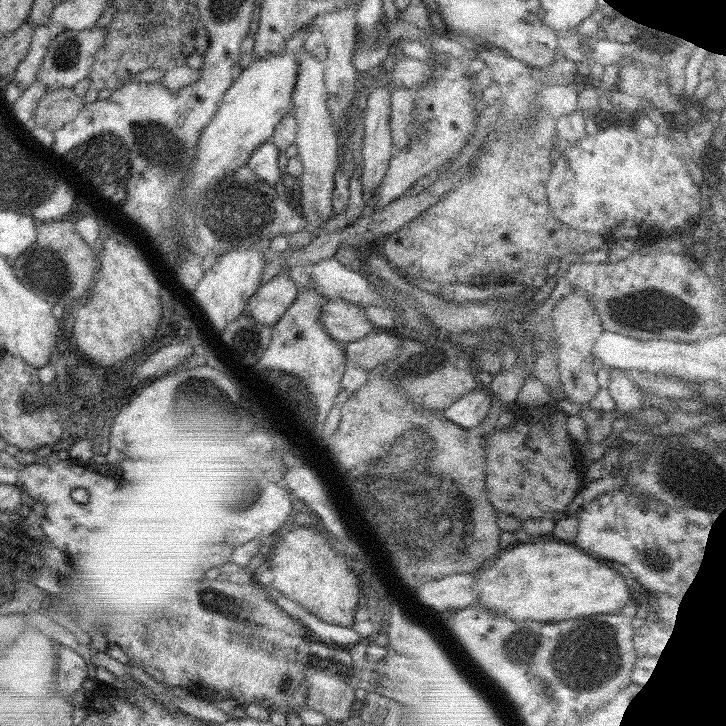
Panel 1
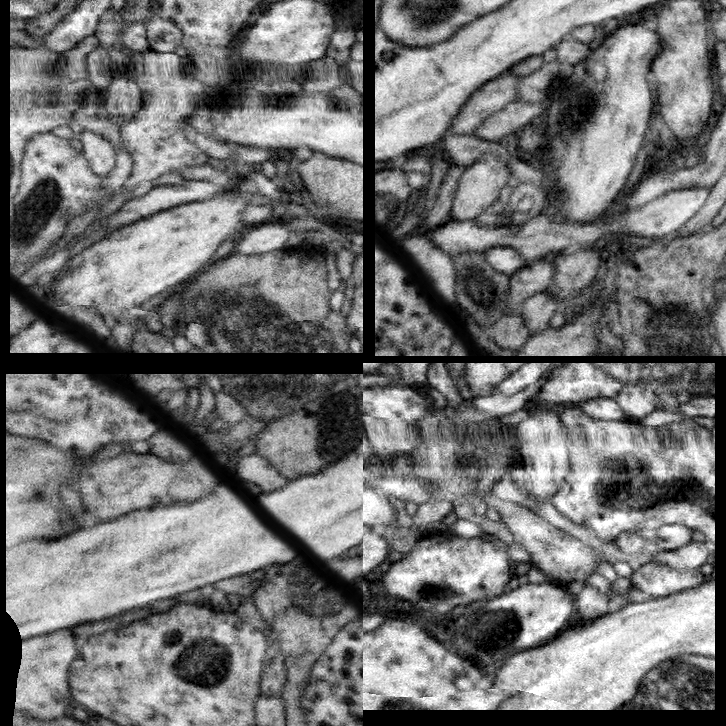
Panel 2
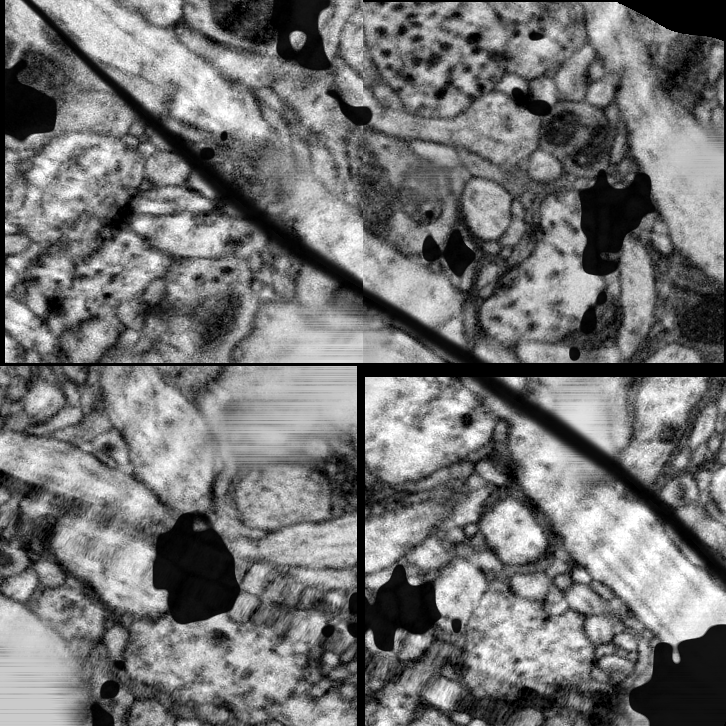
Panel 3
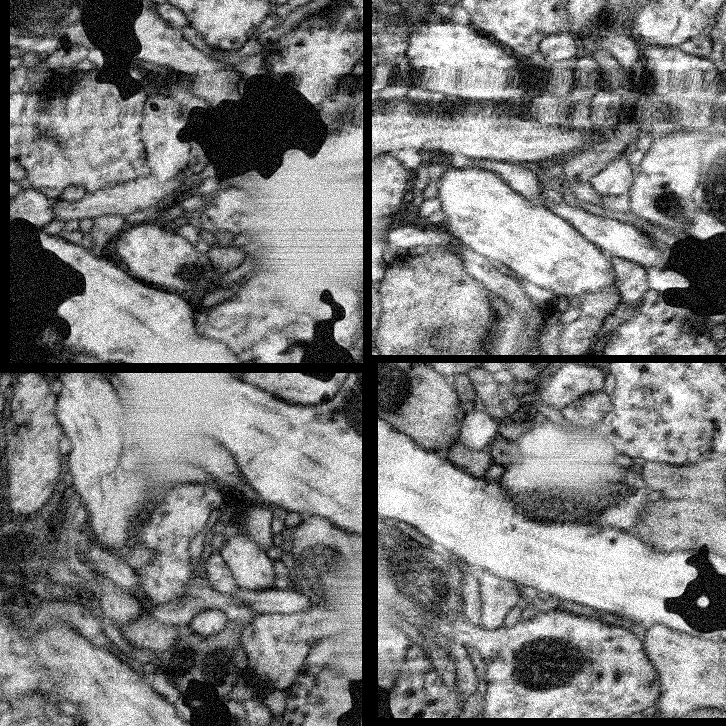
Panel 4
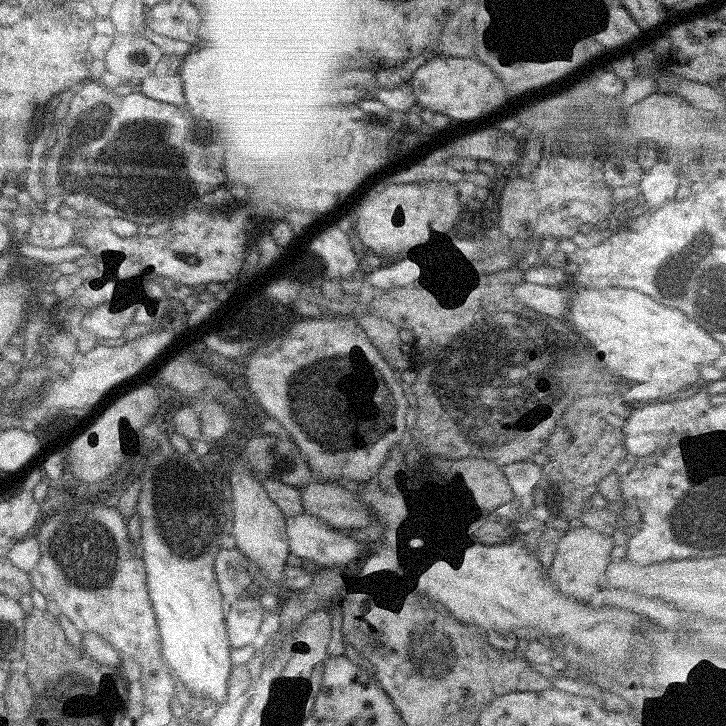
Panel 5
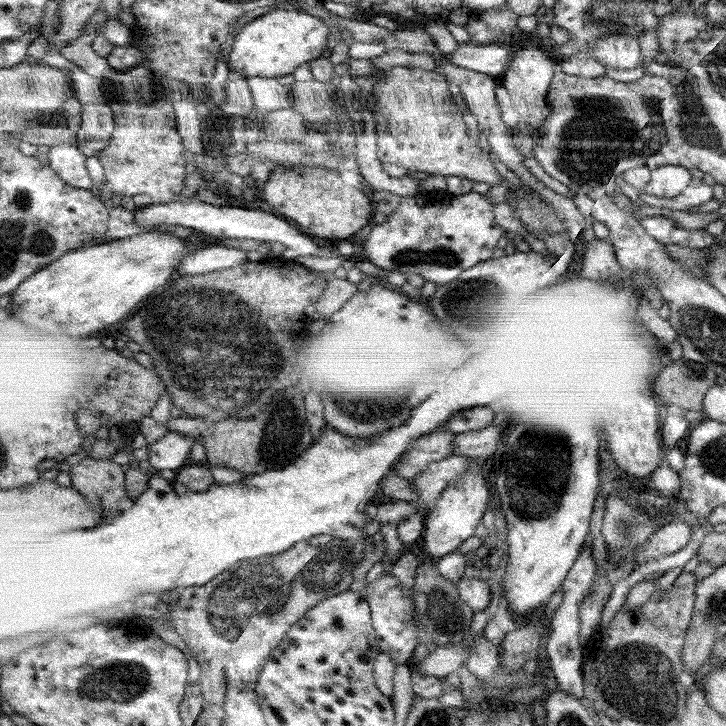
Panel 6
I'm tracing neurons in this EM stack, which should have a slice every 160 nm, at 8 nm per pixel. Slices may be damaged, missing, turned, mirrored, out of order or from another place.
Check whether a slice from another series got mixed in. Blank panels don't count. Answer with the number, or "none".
none

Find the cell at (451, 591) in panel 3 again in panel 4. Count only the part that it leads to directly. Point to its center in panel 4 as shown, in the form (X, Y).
(164, 142)

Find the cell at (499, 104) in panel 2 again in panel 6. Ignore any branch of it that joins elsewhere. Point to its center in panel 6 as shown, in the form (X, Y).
(438, 446)

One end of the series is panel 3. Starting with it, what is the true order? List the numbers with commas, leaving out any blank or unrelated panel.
3, 4, 2, 6, 5, 1

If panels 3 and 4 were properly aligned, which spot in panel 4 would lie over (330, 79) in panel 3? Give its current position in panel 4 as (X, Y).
(465, 623)

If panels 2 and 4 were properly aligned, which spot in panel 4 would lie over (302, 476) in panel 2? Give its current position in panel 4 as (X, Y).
(430, 449)

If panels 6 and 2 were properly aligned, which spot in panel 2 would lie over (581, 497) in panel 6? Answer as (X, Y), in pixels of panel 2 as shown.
(619, 146)

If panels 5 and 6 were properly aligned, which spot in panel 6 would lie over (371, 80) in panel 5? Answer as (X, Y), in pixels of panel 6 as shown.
(375, 34)

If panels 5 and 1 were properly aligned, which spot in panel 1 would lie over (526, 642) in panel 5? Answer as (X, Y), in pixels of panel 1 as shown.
(556, 277)

